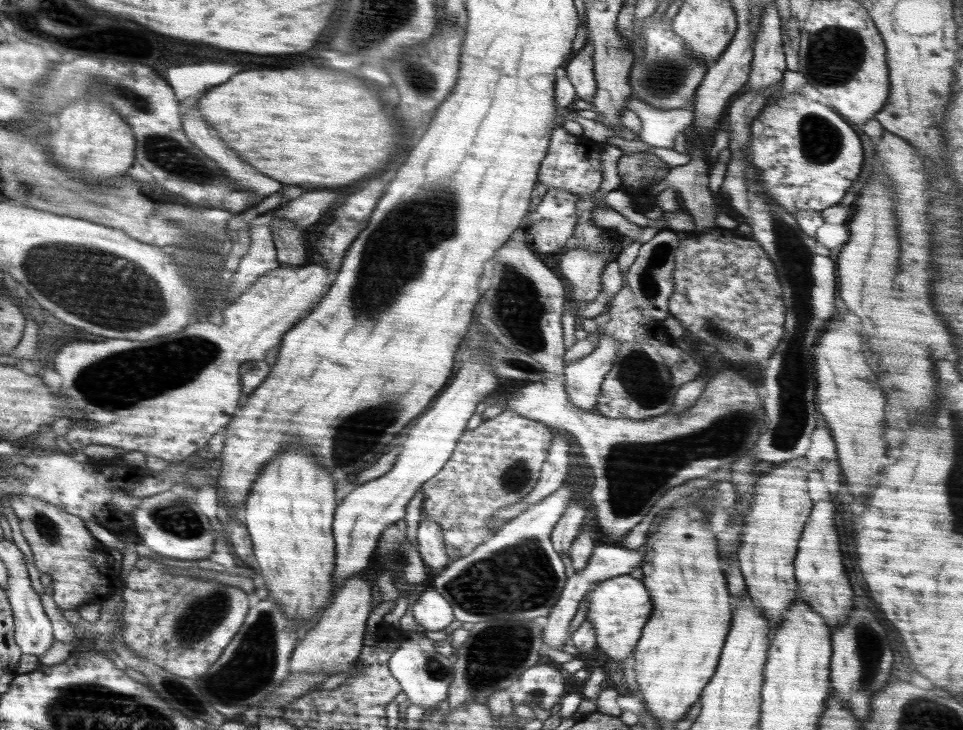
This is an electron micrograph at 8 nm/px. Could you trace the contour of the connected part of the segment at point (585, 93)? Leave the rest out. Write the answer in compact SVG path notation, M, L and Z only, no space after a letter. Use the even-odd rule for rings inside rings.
M583 48L568 61L565 70L570 82L574 85L577 98L584 102L592 102L596 94L597 82L593 70L594 58Z

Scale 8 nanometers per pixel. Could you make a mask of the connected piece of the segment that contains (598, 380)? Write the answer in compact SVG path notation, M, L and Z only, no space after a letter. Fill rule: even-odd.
M599 335L600 343L590 354L564 365L568 399L584 410L595 410L603 378L610 372L619 341Z

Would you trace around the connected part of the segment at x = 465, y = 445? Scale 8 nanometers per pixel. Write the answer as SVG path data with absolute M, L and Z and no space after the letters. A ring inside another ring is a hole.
M510 411L483 420L477 428L462 433L446 466L421 487L423 516L440 525L450 561L468 556L494 534L498 528L488 530L490 517L535 488L552 444L548 427Z

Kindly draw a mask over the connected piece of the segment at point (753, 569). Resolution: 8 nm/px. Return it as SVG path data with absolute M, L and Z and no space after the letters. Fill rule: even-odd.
M786 460L774 463L768 472L760 473L752 504L743 515L742 538L737 557L745 578L748 596L774 631L784 620L784 612L798 600L794 559L798 541L812 510L806 480L816 470L808 460Z

